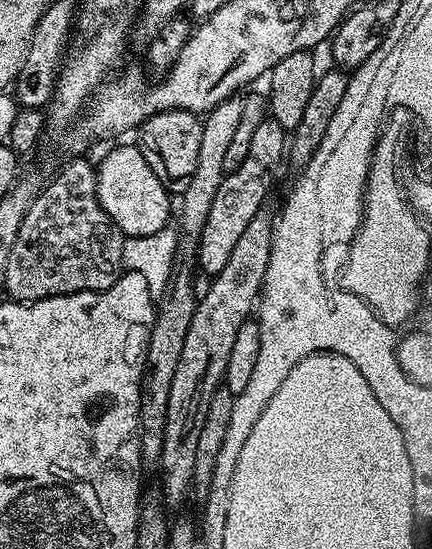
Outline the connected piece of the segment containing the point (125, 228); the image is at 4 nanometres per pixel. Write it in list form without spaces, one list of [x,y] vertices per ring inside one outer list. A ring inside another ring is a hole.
[[[135,143],[120,144],[117,148],[112,148],[104,157],[100,164],[95,165],[96,170],[96,201],[106,210],[108,217],[119,226],[125,237],[155,234],[158,230],[169,227],[168,215],[173,215],[174,200],[168,197],[169,189],[159,180],[158,174],[150,168],[146,159],[140,153]]]

